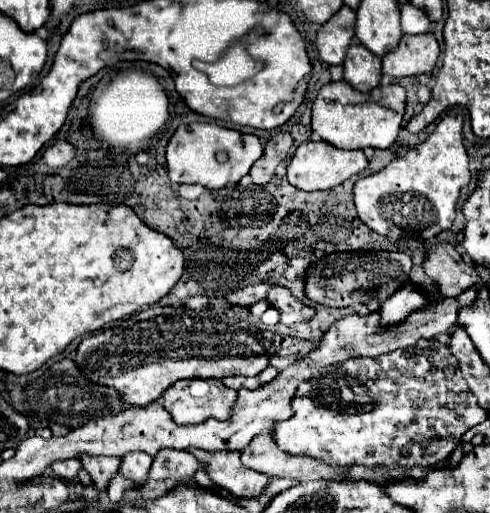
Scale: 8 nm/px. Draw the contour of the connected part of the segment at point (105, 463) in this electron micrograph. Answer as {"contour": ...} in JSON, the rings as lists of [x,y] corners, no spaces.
{"contour":[[[79,454],[77,460],[81,460],[83,468],[93,476],[95,490],[105,492],[107,482],[113,474],[117,474],[117,464],[119,458],[115,456],[93,456],[93,454]]]}

